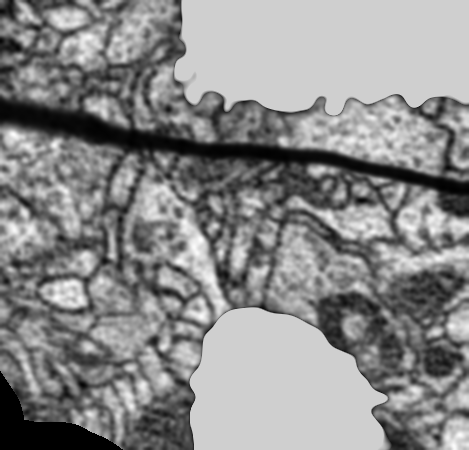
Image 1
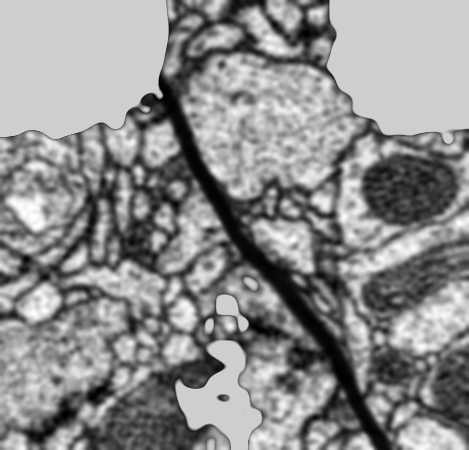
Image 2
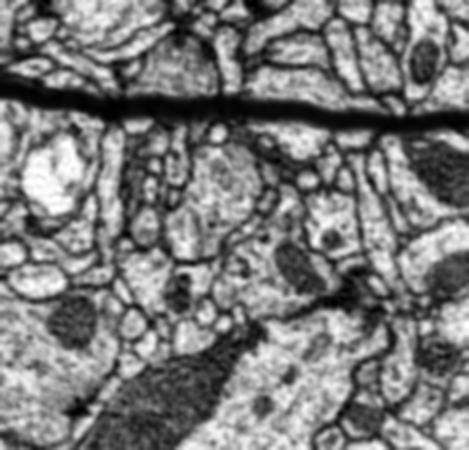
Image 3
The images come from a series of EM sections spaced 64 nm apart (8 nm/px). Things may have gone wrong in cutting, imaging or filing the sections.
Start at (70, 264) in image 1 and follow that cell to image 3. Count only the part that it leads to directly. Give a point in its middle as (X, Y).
(79, 236)

